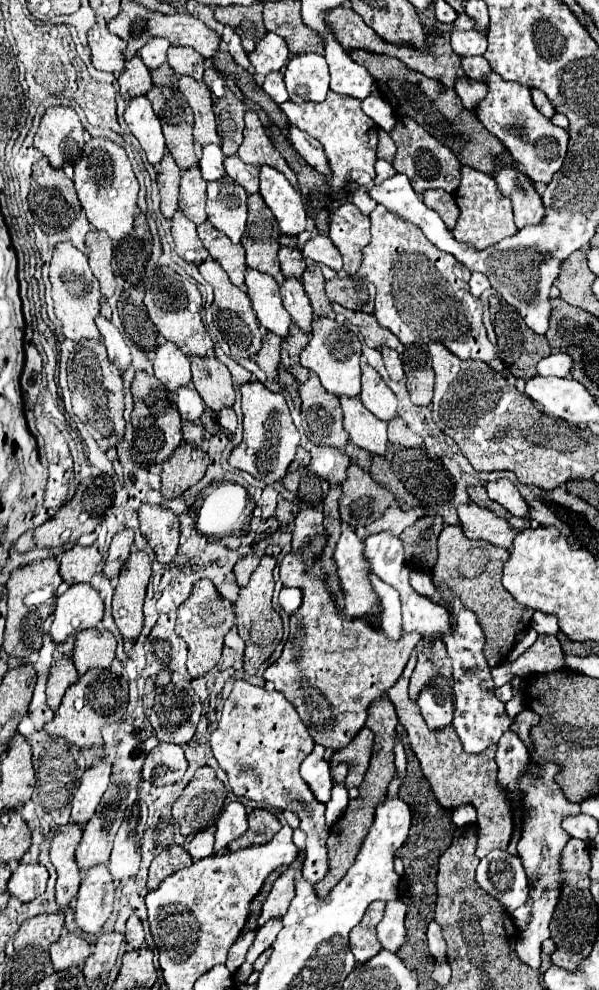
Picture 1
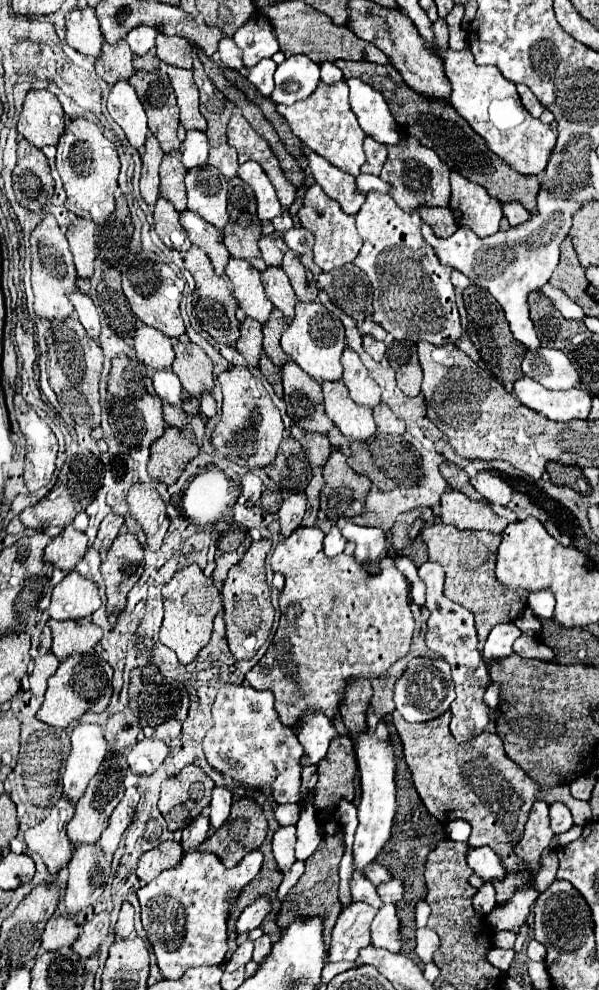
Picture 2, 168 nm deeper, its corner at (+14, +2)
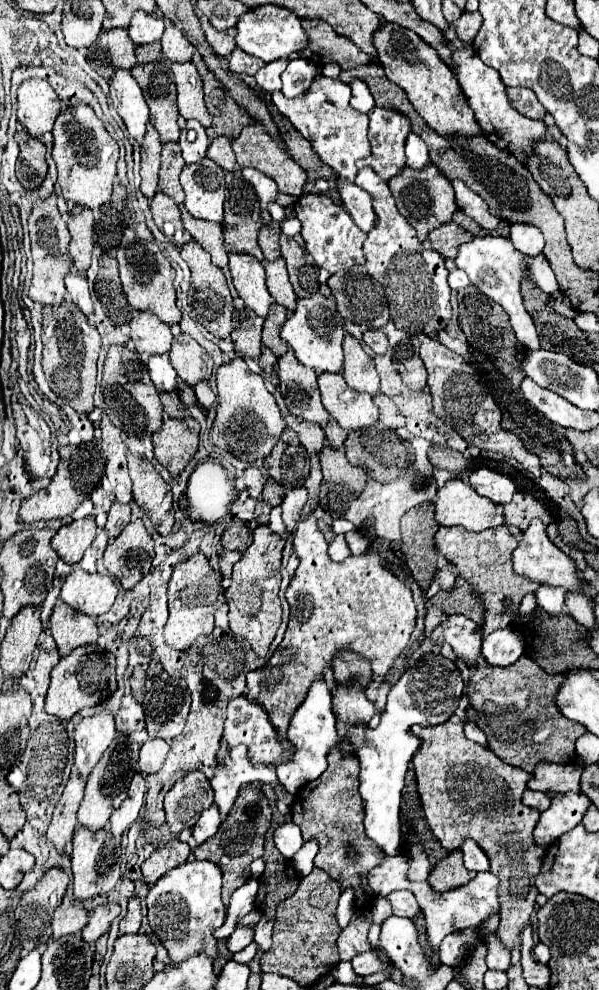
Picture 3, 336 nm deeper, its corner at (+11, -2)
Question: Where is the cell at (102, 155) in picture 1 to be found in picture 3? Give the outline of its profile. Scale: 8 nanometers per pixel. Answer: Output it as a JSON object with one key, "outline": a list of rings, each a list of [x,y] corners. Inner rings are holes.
{"outline":[[[86,104],[68,108],[56,118],[54,124],[54,150],[52,158],[58,168],[58,184],[66,202],[78,204],[88,210],[100,210],[112,200],[112,188],[116,178],[118,144],[110,138],[104,124],[96,118],[94,110]]]}

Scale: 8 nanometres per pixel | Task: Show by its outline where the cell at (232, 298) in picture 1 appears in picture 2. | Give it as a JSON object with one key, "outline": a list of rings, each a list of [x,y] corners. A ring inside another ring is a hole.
{"outline":[[[191,248],[185,254],[185,268],[193,274],[195,278],[195,292],[197,292],[197,300],[195,300],[195,318],[201,324],[201,328],[217,342],[227,344],[227,346],[235,346],[237,336],[239,336],[239,320],[235,316],[237,310],[237,300],[235,296],[231,296],[231,290],[227,288],[227,282],[215,274],[211,260],[207,258],[207,254],[199,248]]]}

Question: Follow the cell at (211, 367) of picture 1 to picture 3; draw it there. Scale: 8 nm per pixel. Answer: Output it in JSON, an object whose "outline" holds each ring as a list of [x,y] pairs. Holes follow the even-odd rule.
{"outline":[[[180,334],[180,336],[176,336],[172,340],[170,362],[172,362],[174,370],[176,370],[176,374],[188,386],[196,386],[200,380],[210,380],[212,358],[188,334]]]}

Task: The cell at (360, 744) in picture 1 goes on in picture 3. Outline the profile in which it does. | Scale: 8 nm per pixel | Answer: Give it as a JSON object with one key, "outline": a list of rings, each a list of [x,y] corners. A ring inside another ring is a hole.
{"outline":[[[334,748],[328,754],[328,768],[326,772],[316,778],[314,782],[300,788],[296,794],[296,800],[292,804],[292,822],[300,826],[304,840],[318,840],[320,850],[314,858],[314,866],[328,872],[332,878],[336,878],[342,886],[352,886],[356,890],[356,908],[368,910],[372,906],[372,900],[376,898],[374,892],[366,884],[366,874],[380,864],[382,850],[364,834],[364,804],[358,794],[358,758],[346,756],[340,752],[340,748]],[[352,842],[356,856],[350,860],[346,856],[346,844]]]}

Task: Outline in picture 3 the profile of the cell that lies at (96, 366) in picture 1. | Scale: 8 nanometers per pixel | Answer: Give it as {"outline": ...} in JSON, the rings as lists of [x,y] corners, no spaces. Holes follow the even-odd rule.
{"outline":[[[66,300],[64,306],[46,306],[42,322],[42,366],[46,380],[60,398],[68,398],[70,406],[78,414],[94,410],[94,388],[96,388],[96,360],[100,352],[100,334],[88,322],[88,318]]]}

